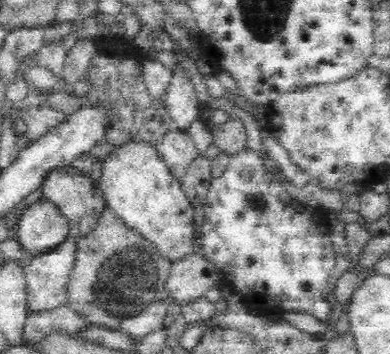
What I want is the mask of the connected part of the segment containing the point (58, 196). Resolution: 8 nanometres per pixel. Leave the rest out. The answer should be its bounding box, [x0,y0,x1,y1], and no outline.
[39,163,106,236]

